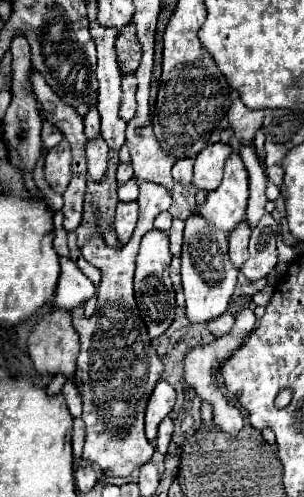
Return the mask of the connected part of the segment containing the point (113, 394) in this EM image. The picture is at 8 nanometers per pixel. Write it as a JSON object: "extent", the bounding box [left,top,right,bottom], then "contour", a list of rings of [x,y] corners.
{"extent":[71,181,171,477],"contour":[[[143,181],[139,185],[139,221],[133,237],[121,247],[111,249],[99,233],[95,233],[85,247],[83,257],[101,269],[101,283],[97,287],[97,309],[91,317],[85,317],[83,309],[71,309],[73,327],[81,339],[81,353],[77,357],[77,373],[73,383],[83,397],[83,415],[87,437],[83,447],[83,461],[95,463],[105,475],[129,477],[135,469],[151,461],[155,449],[145,439],[143,417],[149,395],[163,373],[163,363],[151,345],[147,327],[139,315],[133,297],[133,273],[135,257],[141,237],[153,229],[157,213],[171,207],[171,193],[167,187]]]}

